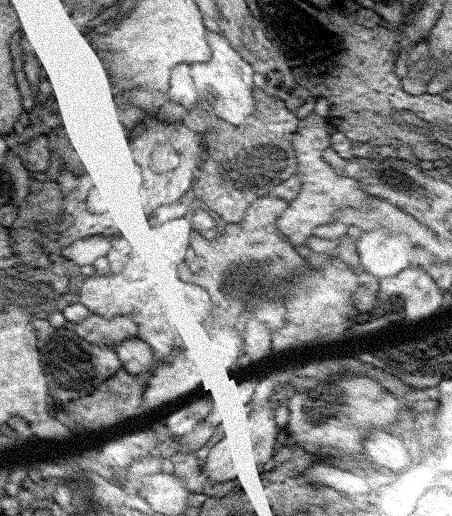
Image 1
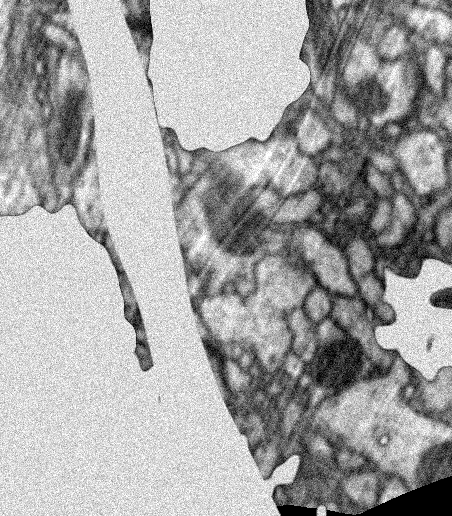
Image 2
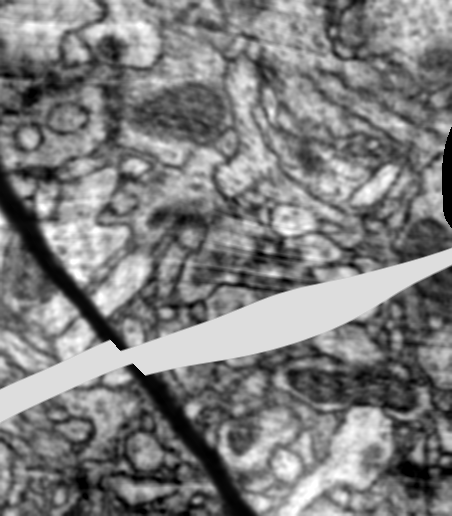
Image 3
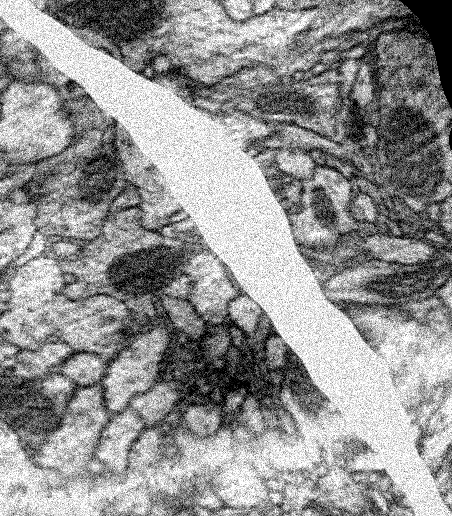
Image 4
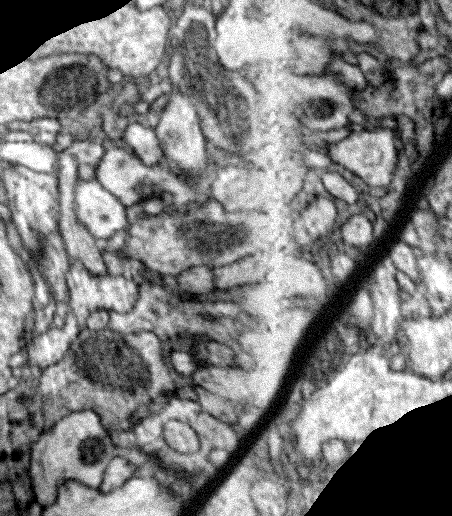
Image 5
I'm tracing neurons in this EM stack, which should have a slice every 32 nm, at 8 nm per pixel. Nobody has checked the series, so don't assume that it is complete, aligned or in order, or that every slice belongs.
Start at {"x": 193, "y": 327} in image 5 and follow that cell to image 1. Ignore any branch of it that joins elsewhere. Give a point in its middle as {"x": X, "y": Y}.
{"x": 245, "y": 257}

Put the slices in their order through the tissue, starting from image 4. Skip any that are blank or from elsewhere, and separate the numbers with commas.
4, 2, 1, 3, 5

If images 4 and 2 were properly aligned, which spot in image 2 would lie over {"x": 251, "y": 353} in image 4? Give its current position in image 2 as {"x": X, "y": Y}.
{"x": 344, "y": 144}

